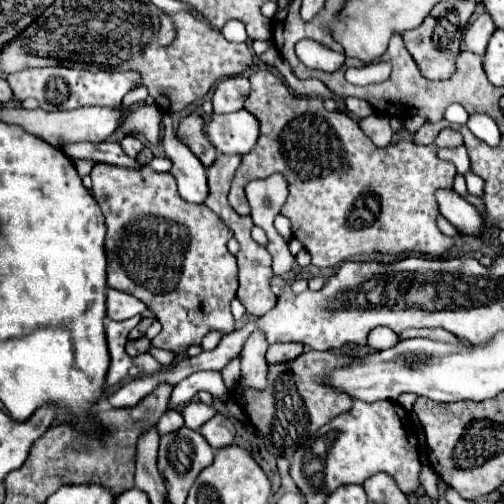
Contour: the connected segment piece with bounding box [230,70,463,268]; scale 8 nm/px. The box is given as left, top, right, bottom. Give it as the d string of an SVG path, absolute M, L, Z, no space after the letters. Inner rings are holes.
M258 70L250 74L250 84L252 92L246 98L244 108L258 116L260 138L258 148L242 158L242 164L232 180L230 204L238 214L248 214L244 186L250 180L282 172L290 184L290 196L282 206L282 214L290 218L294 238L298 238L310 252L312 266L316 268L334 268L352 260L352 256L400 258L406 252L420 252L432 258L440 258L454 246L454 238L442 234L438 228L440 208L436 192L442 188L452 188L456 174L444 174L448 164L440 162L436 152L441 147L463 145L462 135L458 131L444 129L434 143L428 146L416 146L408 140L400 140L388 148L378 148L370 138L364 136L360 126L350 116L344 112L328 112L322 106L322 98L290 94L288 84L282 82L274 72Z

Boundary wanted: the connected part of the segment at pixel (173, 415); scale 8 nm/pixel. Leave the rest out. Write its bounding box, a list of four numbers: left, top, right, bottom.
[156,410,184,434]

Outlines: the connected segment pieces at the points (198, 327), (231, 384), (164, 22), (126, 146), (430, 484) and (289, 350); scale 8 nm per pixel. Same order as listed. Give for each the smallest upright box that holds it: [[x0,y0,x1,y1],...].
[[90,164,238,356],[222,356,240,392],[160,14,174,46],[120,136,144,158],[420,465,437,500],[266,342,304,364]]

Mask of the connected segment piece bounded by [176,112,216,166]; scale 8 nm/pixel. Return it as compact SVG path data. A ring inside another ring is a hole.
M196 112L188 114L186 118L182 118L176 136L186 142L186 146L198 156L198 160L204 166L210 166L216 160L216 150L210 144L206 132L204 132L204 120L202 116L198 116Z

